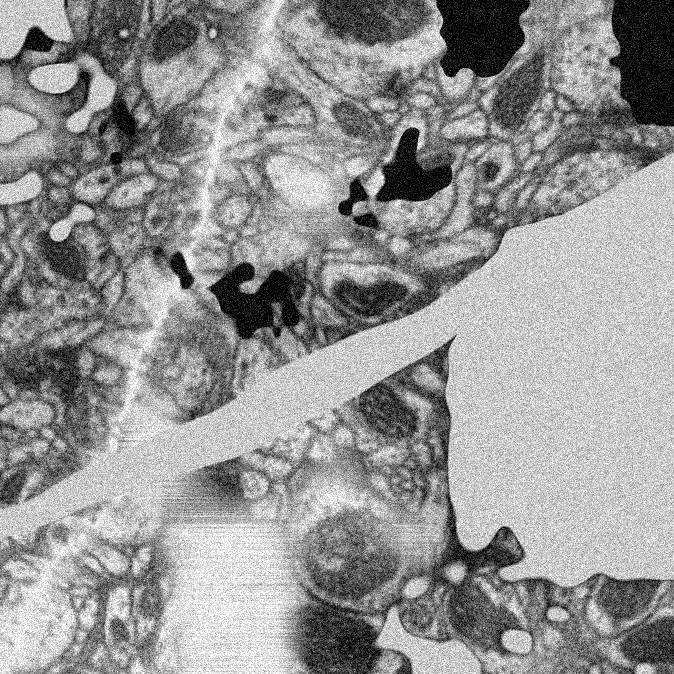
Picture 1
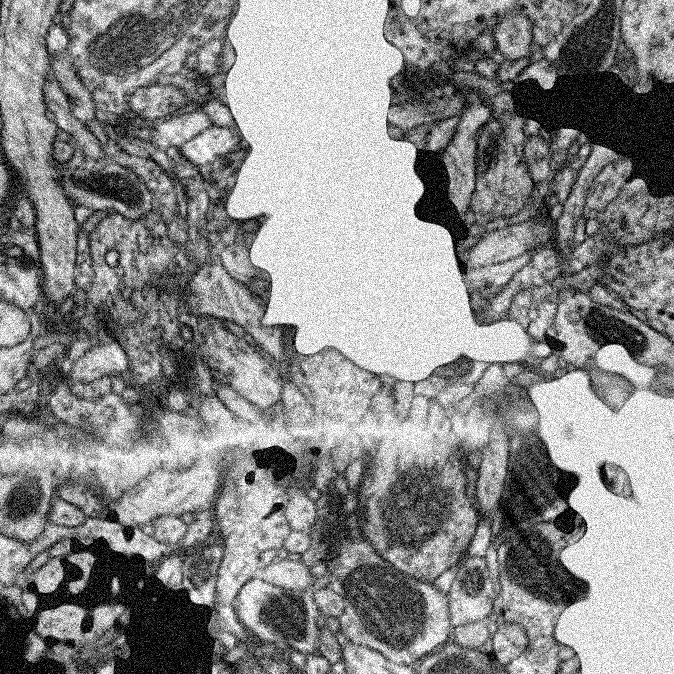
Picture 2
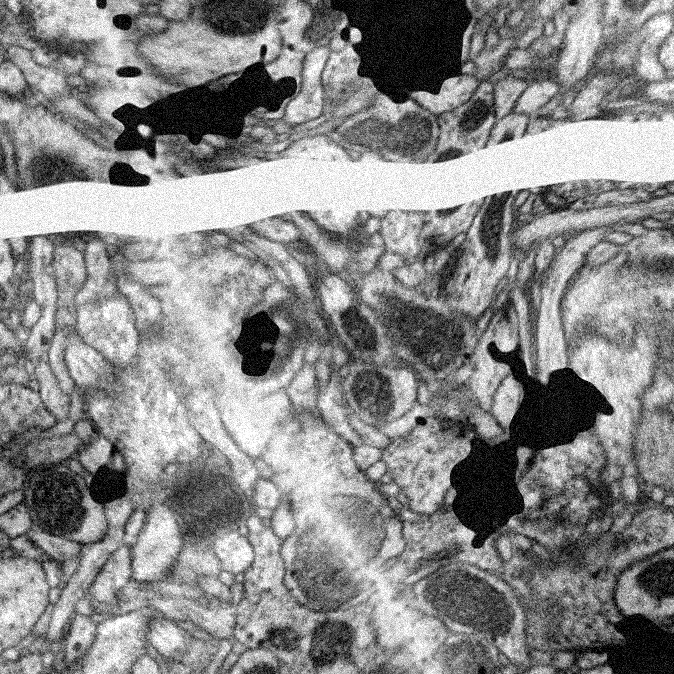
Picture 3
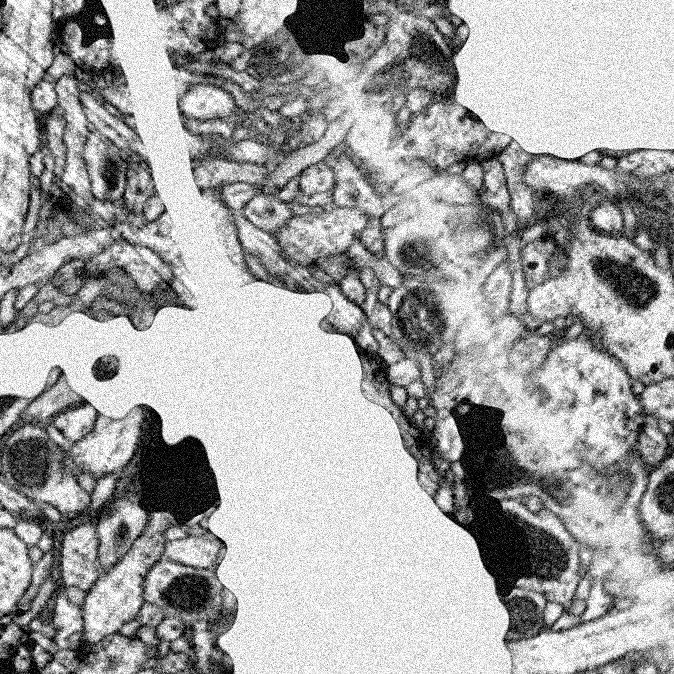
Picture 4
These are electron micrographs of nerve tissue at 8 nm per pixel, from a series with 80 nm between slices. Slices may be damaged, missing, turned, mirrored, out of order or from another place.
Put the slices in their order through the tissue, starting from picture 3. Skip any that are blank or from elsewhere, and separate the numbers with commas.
3, 4, 1, 2

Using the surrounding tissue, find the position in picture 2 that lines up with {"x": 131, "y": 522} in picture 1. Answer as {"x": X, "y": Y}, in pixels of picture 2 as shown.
{"x": 191, "y": 481}

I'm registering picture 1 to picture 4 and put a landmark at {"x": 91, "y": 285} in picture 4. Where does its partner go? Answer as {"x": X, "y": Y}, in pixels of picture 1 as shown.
{"x": 63, "y": 375}

